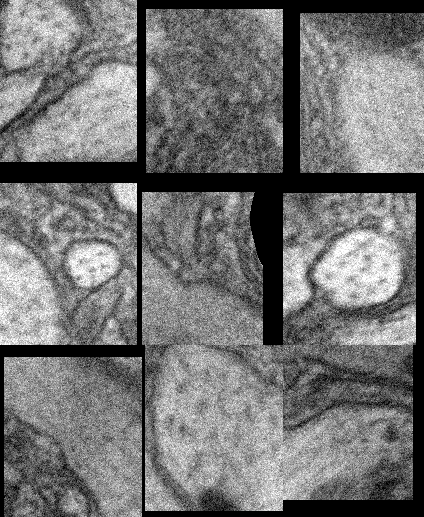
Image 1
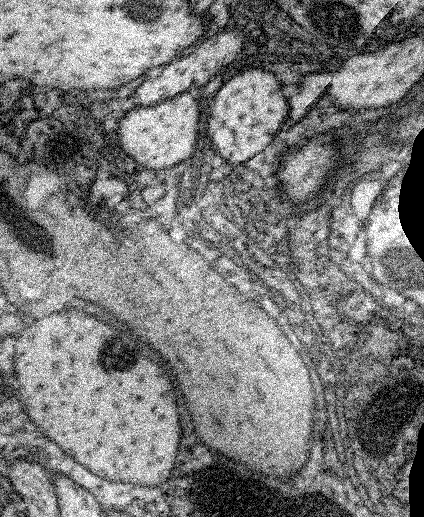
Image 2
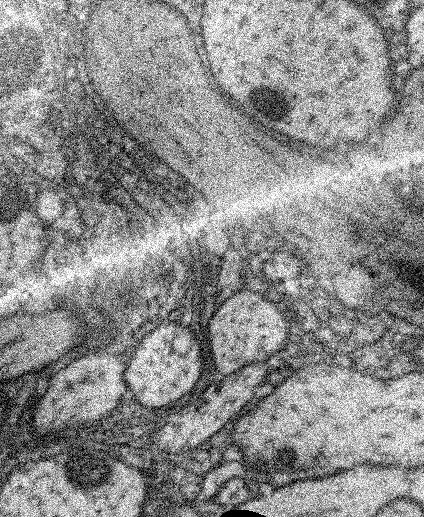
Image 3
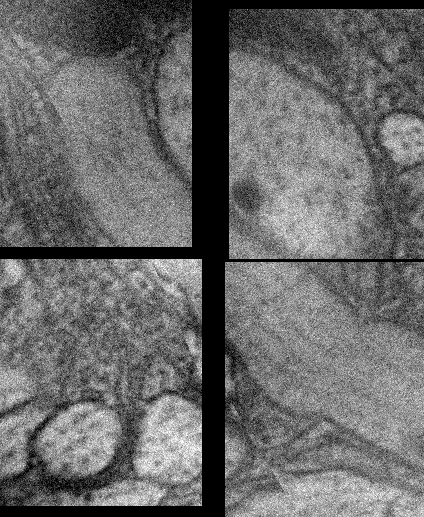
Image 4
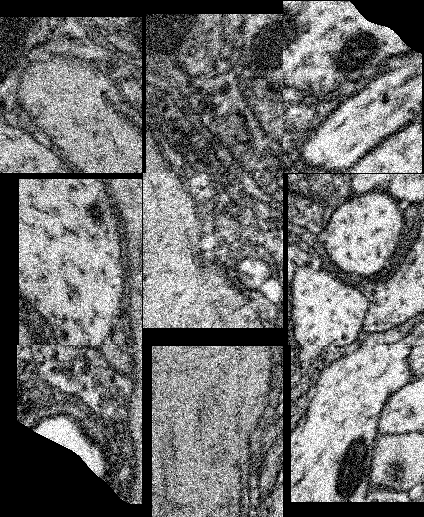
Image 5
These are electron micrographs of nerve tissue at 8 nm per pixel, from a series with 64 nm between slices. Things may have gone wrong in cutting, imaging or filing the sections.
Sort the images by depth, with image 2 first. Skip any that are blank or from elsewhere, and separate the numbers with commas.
2, 3, 1, 4, 5

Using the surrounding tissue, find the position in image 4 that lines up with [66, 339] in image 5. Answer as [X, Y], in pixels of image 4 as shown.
[383, 226]

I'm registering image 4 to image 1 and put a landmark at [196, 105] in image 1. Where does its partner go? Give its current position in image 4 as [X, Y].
[55, 301]

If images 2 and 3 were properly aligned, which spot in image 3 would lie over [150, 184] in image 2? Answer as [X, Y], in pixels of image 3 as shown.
[245, 278]

